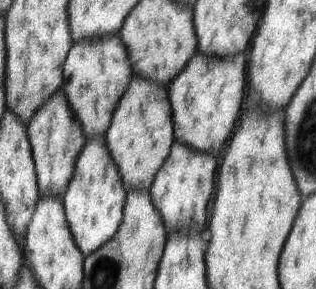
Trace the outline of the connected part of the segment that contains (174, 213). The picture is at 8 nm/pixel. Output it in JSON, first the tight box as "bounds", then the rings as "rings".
{"bounds":[149,140,219,236],"rings":[[[178,140],[175,141],[167,163],[163,165],[155,183],[149,189],[152,201],[164,220],[168,236],[175,233],[196,234],[206,229],[208,203],[218,184],[218,173],[219,165],[214,155],[197,152]]]}

